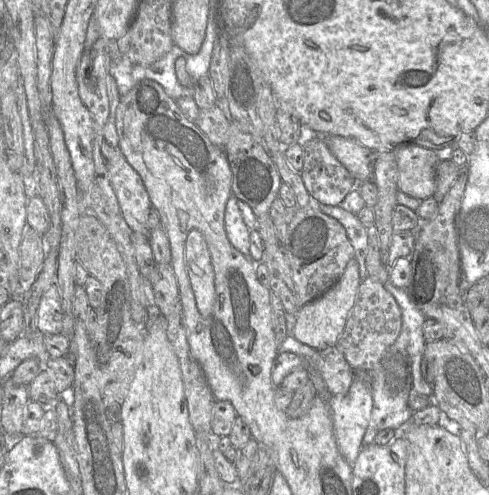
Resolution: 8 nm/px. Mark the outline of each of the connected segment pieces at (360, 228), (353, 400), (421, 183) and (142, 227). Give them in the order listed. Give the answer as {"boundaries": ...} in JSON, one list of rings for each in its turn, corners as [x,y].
{"boundaries":[[[[309,194],[309,206],[315,210],[338,220],[346,230],[347,236],[354,249],[354,259],[359,265],[361,280],[366,279],[367,273],[365,258],[368,250],[367,228],[360,222],[356,214],[343,209],[340,205],[325,205],[314,199]]],[[[288,335],[278,347],[278,353],[280,352],[291,352],[303,358],[309,378],[314,384],[316,395],[323,399],[329,407],[332,416],[334,435],[339,451],[344,459],[352,466],[363,448],[363,437],[366,433],[372,413],[373,391],[370,376],[365,374],[365,372],[357,372],[355,379],[346,394],[332,395],[319,371],[314,368],[314,359],[318,350],[301,343],[292,335]]],[[[418,145],[404,146],[396,151],[400,191],[420,200],[433,195],[438,163],[434,151]]],[[[121,151],[107,161],[107,170],[127,227],[132,233],[149,236],[147,214],[152,205],[141,177]]]]}

